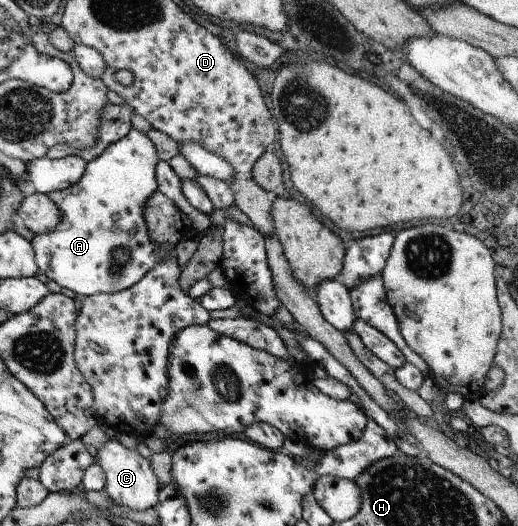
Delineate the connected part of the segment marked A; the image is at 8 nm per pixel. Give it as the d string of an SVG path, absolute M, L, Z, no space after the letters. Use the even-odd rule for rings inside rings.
M131 129L122 139L105 147L98 157L93 157L87 162L83 175L76 183L61 191L47 193L47 199L59 212L57 225L47 233L34 234L30 242L33 261L37 265L38 273L45 275L46 281L53 281L60 288L71 290L79 297L97 293L111 294L132 287L157 263L174 254L173 249L161 251L153 245L143 219L143 205L157 190L154 177L157 161L153 143L143 133ZM117 247L125 247L129 251L129 261L121 267L121 271L119 269L111 271L110 254Z

